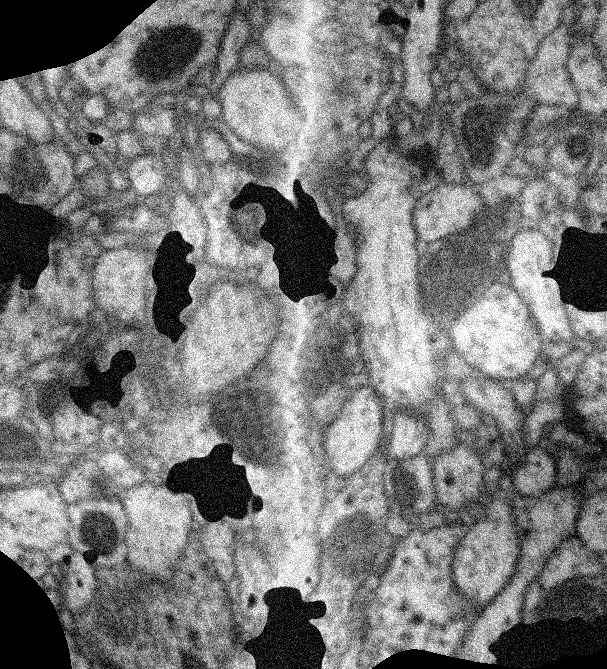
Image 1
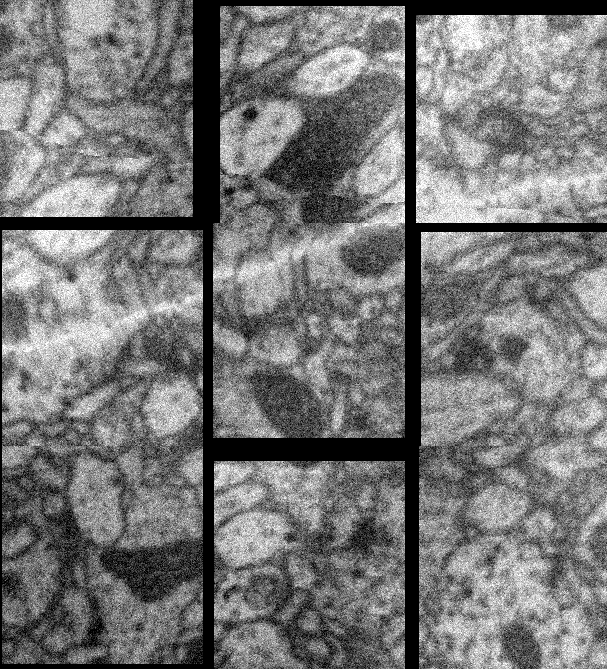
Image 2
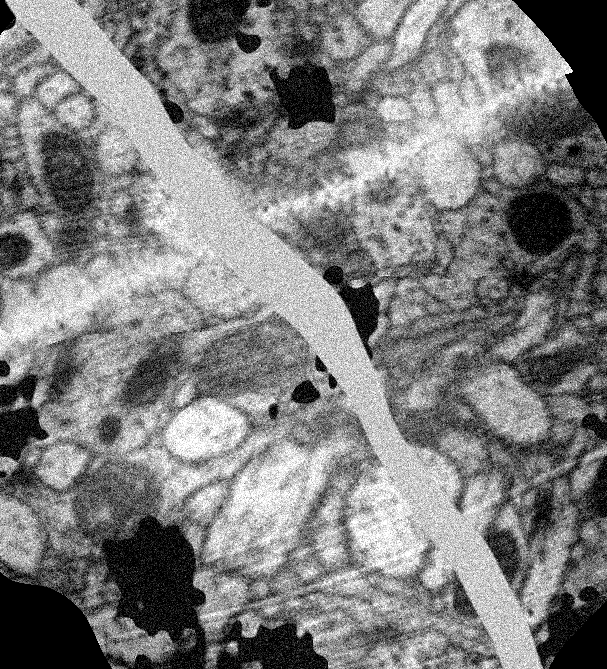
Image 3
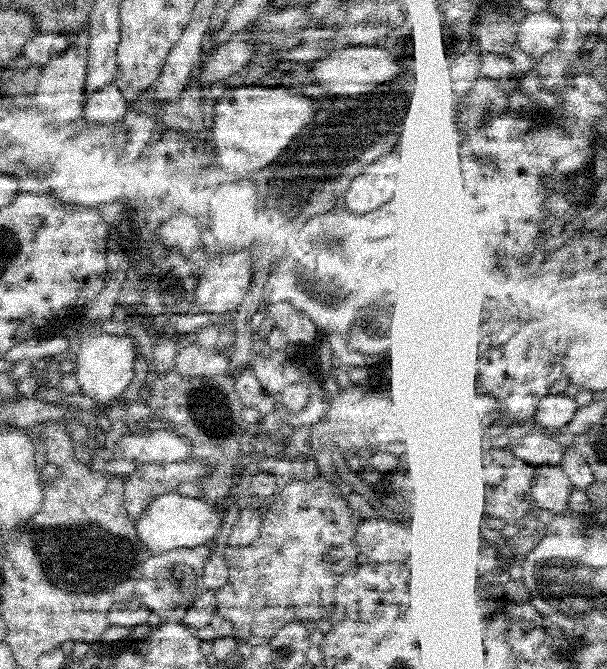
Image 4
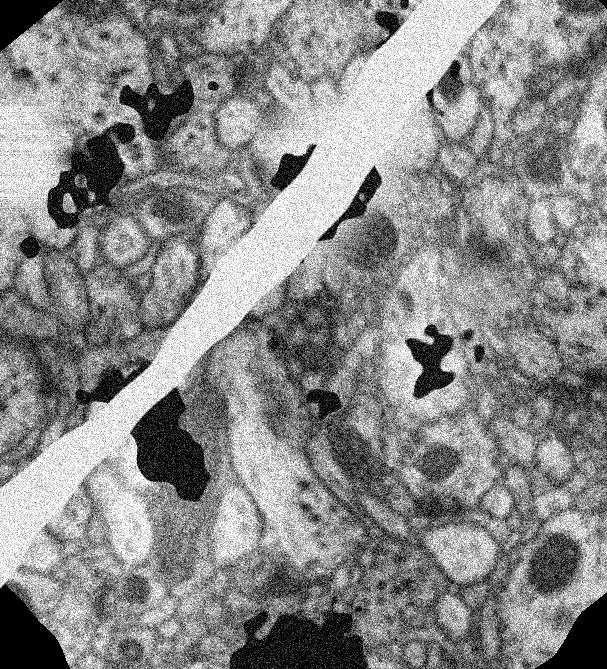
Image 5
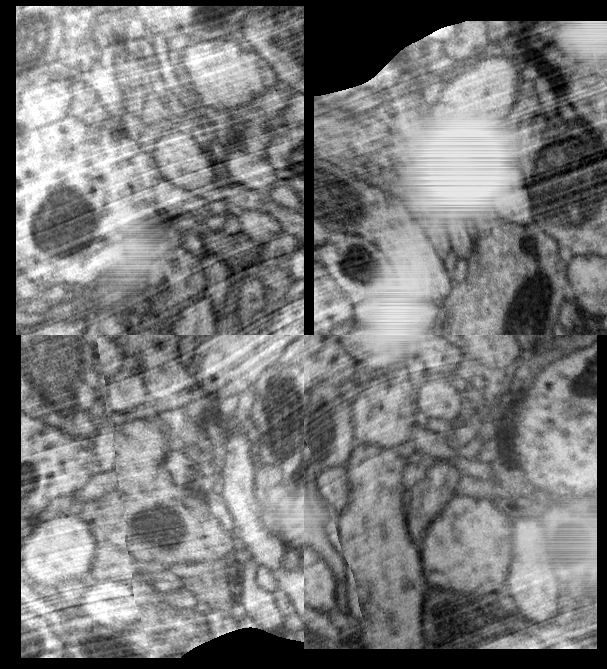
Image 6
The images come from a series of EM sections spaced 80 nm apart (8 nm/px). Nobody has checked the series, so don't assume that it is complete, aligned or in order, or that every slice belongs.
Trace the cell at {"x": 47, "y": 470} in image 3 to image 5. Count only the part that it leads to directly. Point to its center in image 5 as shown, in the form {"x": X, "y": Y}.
{"x": 238, "y": 119}

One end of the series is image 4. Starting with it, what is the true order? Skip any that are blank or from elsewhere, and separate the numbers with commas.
4, 2, 5, 1, 6, 3

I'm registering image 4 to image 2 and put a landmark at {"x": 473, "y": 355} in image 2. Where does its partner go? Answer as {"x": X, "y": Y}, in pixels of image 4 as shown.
{"x": 374, "y": 383}

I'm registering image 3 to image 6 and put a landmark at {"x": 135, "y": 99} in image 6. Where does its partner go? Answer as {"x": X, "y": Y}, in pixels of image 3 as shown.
{"x": 224, "y": 167}

